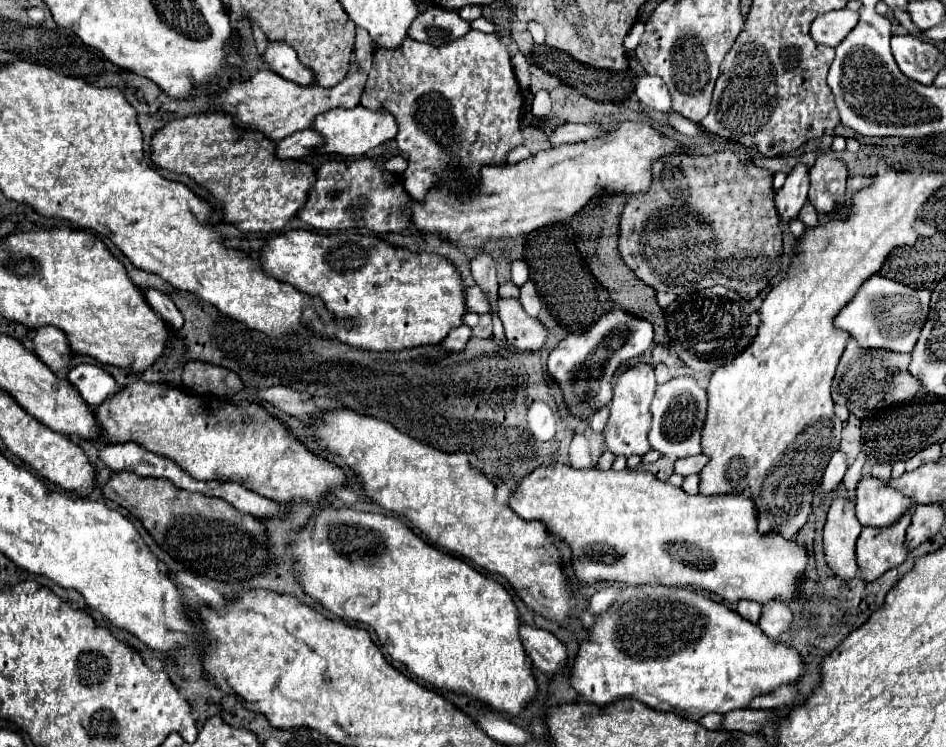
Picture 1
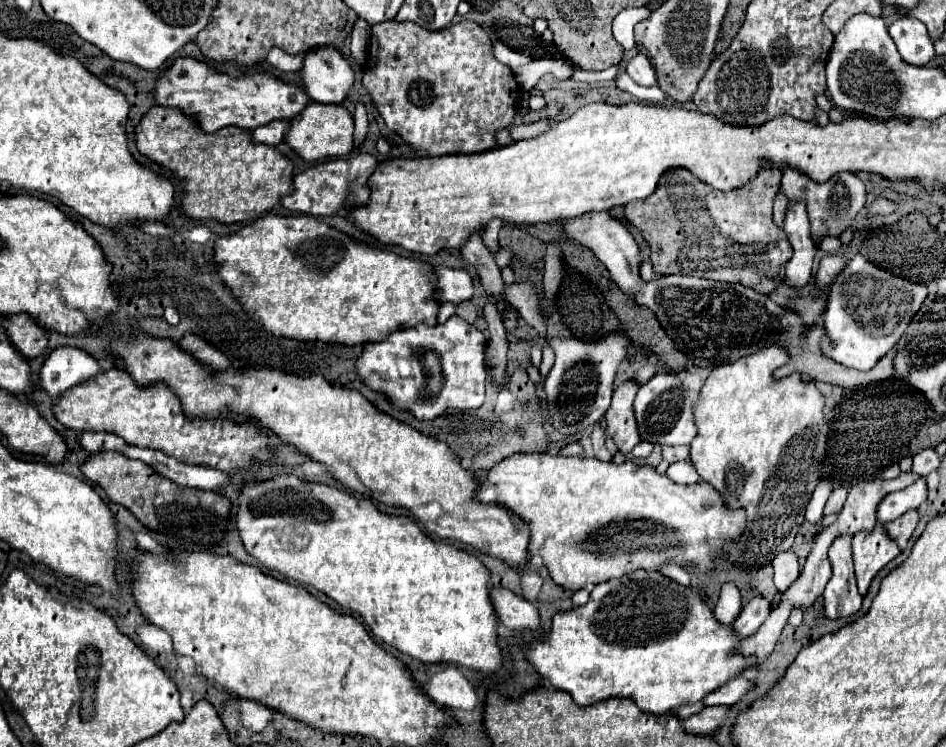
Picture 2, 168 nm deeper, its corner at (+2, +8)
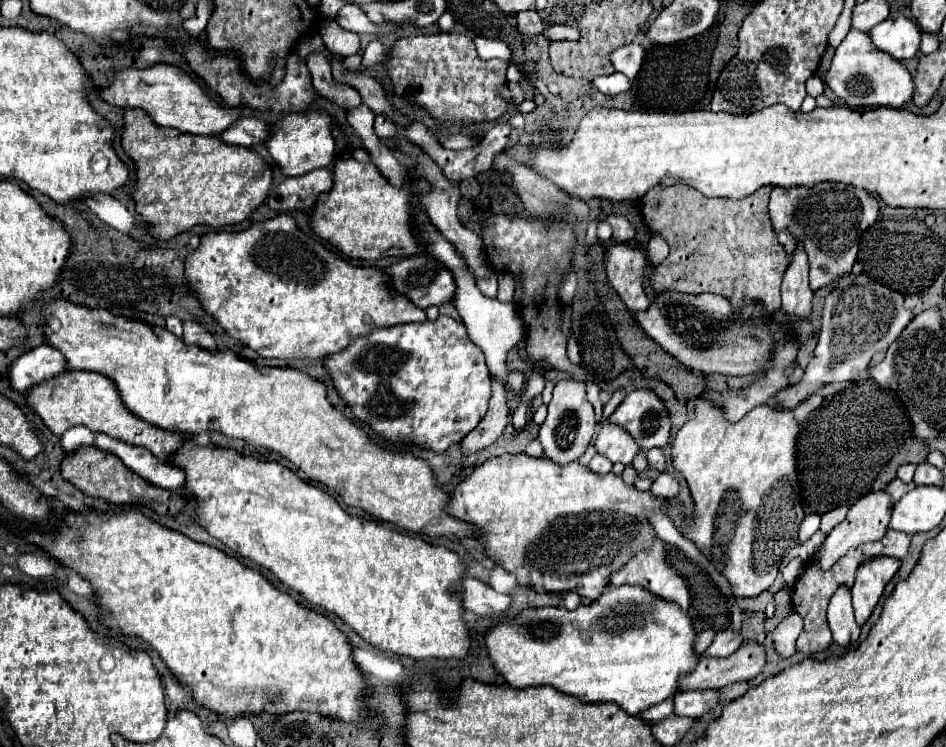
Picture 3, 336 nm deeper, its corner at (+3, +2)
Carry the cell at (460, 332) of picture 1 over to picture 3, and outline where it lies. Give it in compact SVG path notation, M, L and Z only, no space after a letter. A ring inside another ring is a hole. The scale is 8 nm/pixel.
M438 315L436 321L382 327L368 337L354 337L344 351L324 357L322 365L356 421L370 425L376 435L394 445L416 445L432 453L444 453L450 445L460 443L484 419L492 397L492 377L482 349L468 339L464 323L448 315ZM394 405L402 407L400 417L394 415Z

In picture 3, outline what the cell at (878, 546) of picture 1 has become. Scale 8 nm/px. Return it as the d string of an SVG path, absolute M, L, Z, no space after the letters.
M876 557L866 561L856 575L856 583L852 587L852 603L858 625L862 627L878 605L886 585L900 569L900 559L892 557Z

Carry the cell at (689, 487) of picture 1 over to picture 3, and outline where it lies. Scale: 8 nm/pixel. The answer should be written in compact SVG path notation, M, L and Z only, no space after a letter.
M660 473L658 479L650 487L650 495L660 497L660 499L670 499L676 493L678 493L678 481L668 473Z

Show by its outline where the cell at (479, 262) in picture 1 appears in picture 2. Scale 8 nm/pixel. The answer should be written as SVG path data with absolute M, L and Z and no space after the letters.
M487 301L483 307L483 315L485 315L485 323L489 329L489 349L487 349L487 361L493 367L493 379L495 383L503 383L505 379L505 365L507 365L507 333L505 327L501 323L501 315L495 303Z

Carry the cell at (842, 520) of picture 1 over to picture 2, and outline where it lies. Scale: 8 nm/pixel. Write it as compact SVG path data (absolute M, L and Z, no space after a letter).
M839 535L829 547L829 563L833 575L823 593L823 607L829 619L841 619L861 609L861 595L857 591L853 559L851 559L851 535Z

